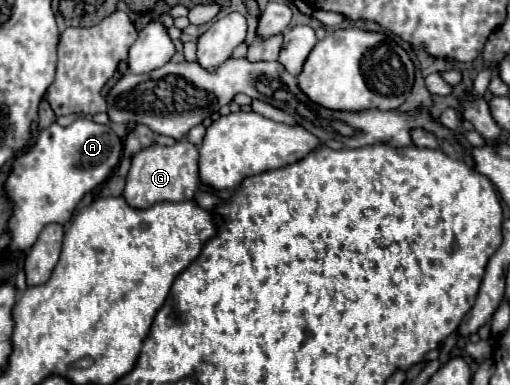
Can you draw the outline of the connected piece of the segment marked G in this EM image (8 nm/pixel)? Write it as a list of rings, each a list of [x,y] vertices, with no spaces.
[[[189,141],[175,145],[151,145],[133,157],[123,197],[131,207],[147,209],[161,201],[191,201],[199,189],[199,151]]]

